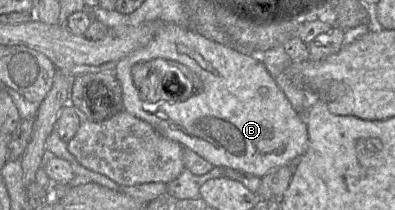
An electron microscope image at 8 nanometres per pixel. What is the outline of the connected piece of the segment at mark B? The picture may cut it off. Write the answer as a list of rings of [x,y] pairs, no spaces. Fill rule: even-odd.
[[[164,23],[149,44],[121,59],[114,74],[122,86],[124,111],[149,123],[164,137],[193,150],[215,167],[227,167],[262,177],[272,169],[300,158],[308,148],[308,130],[303,116],[293,108],[257,57],[240,53],[174,23]],[[157,58],[186,66],[200,79],[200,91],[184,101],[161,99],[151,102],[143,99],[132,78],[132,67]]]

